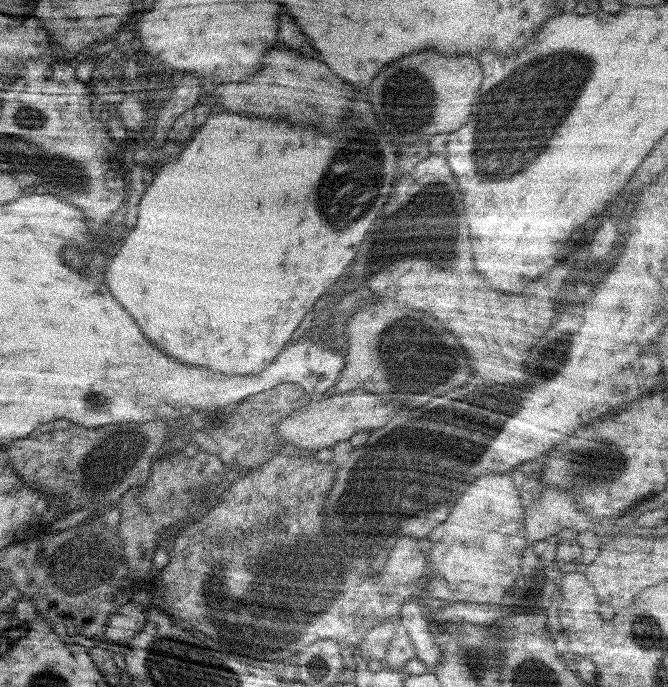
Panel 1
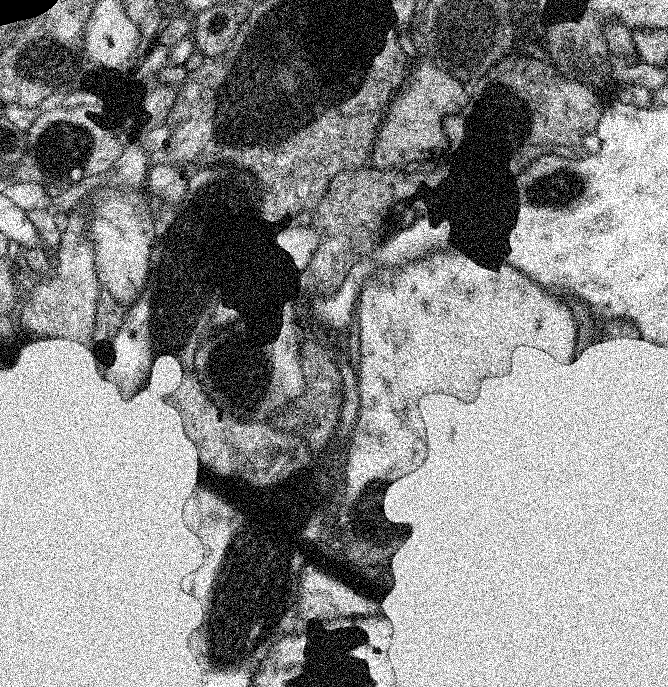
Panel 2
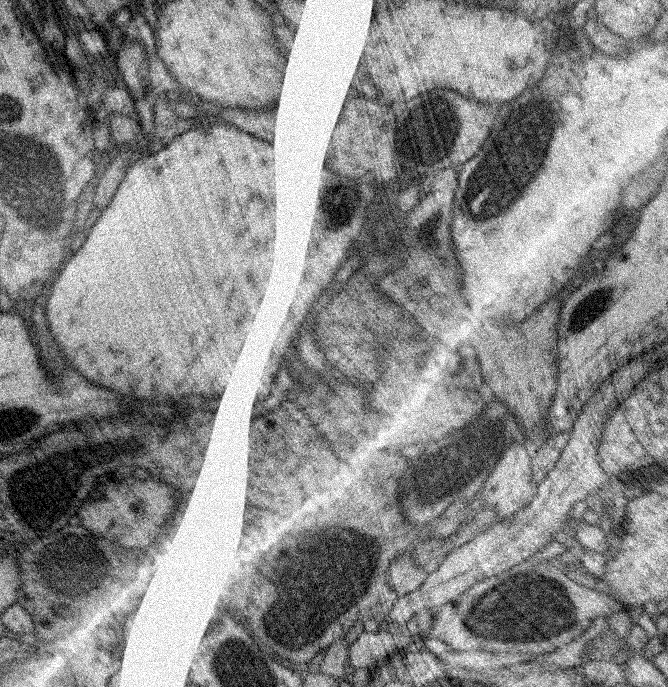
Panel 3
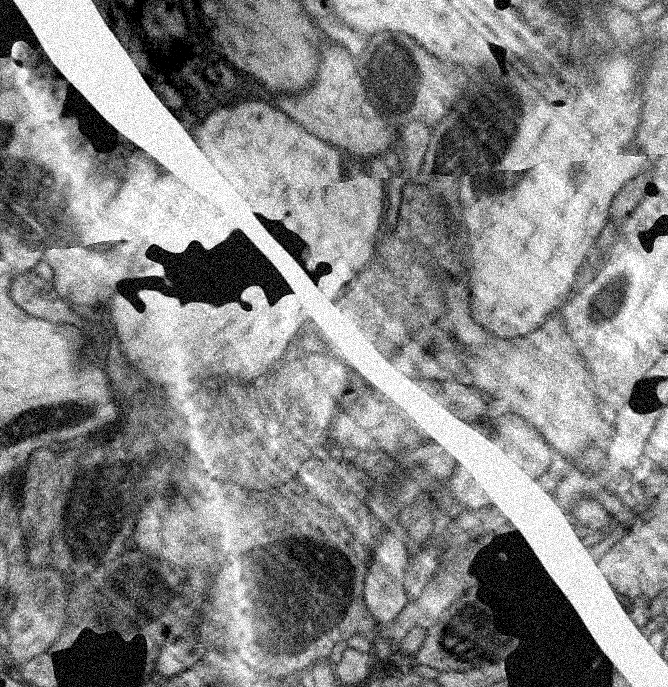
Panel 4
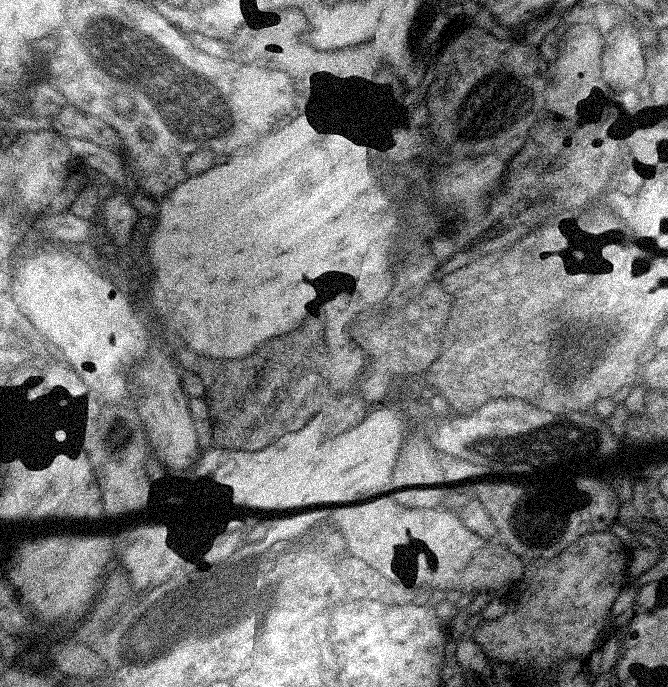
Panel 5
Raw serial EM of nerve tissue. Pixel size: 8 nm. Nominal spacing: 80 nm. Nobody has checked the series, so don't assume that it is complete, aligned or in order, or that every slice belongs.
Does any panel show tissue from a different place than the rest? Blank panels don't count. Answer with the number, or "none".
none

